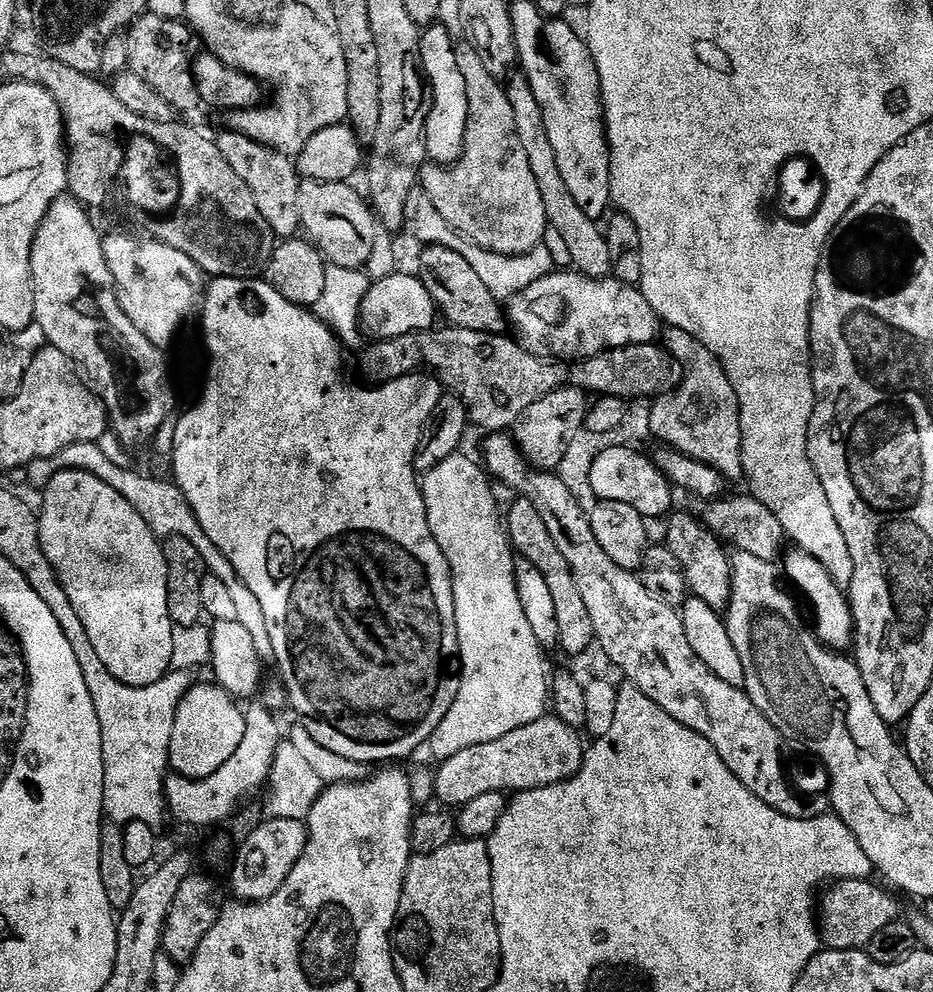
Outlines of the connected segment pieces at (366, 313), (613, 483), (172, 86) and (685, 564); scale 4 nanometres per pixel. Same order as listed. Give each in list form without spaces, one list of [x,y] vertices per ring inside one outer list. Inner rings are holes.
[[[395,271],[392,276],[373,280],[360,307],[360,327],[376,340],[398,338],[411,332],[427,332],[437,323],[438,311],[420,276]]]
[[[608,448],[592,460],[588,468],[588,484],[597,501],[626,502],[645,518],[660,516],[672,504],[673,485],[656,469],[655,463],[632,448]]]
[[[145,14],[127,31],[126,39],[130,50],[128,67],[133,77],[150,82],[150,86],[166,98],[176,114],[201,107],[196,75],[192,73],[194,60],[191,55],[188,57],[188,43],[194,40],[194,33],[187,23]]]
[[[680,512],[668,524],[668,539],[666,545],[678,560],[682,574],[684,575],[687,584],[687,591],[693,597],[702,602],[706,602],[706,606],[710,606],[710,610],[724,614],[728,611],[728,603],[732,597],[732,573],[734,571],[734,564],[728,561],[728,556],[725,545],[722,543],[720,537],[715,536],[704,523],[699,519],[696,520],[692,516],[687,516],[686,513]]]

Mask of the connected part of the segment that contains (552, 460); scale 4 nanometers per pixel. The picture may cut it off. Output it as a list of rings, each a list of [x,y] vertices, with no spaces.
[[[559,388],[546,394],[546,398],[538,398],[530,410],[523,412],[512,425],[510,435],[533,468],[559,469],[559,464],[568,452],[568,443],[584,428],[589,407],[589,393],[577,388]]]

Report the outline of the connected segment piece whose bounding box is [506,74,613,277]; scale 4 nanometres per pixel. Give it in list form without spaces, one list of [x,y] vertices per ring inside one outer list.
[[[517,75],[506,86],[507,98],[514,110],[514,130],[518,130],[518,139],[522,141],[522,150],[526,150],[526,159],[530,161],[530,170],[534,170],[534,179],[538,182],[538,190],[542,190],[542,202],[546,202],[546,218],[551,227],[558,229],[567,243],[573,259],[571,267],[578,273],[592,277],[611,277],[613,275],[611,246],[609,237],[602,231],[595,220],[586,218],[574,202],[574,194],[566,186],[562,178],[562,170],[558,170],[558,158],[554,154],[554,146],[550,146],[550,138],[546,134],[546,118],[542,118],[542,106],[530,89],[528,79]]]

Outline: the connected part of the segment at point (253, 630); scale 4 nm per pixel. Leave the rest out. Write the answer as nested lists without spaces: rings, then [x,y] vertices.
[[[78,442],[74,446],[66,446],[66,450],[58,450],[58,454],[54,454],[50,458],[35,460],[28,465],[29,485],[33,489],[36,487],[37,490],[43,490],[60,472],[89,472],[94,474],[94,478],[102,478],[102,482],[106,482],[106,486],[110,486],[110,490],[118,490],[118,494],[122,494],[122,498],[126,498],[126,502],[130,502],[130,506],[134,506],[134,510],[138,510],[138,514],[142,514],[146,526],[150,526],[150,530],[157,538],[181,536],[194,542],[194,550],[198,550],[198,554],[202,554],[205,569],[211,575],[222,578],[222,582],[226,582],[226,587],[230,589],[232,601],[235,602],[238,609],[236,620],[242,622],[242,626],[246,626],[246,630],[250,630],[250,635],[254,638],[254,646],[260,655],[261,665],[275,665],[274,642],[270,642],[266,614],[262,611],[258,598],[254,598],[254,594],[250,594],[250,590],[243,580],[238,578],[234,566],[230,566],[230,562],[222,554],[222,550],[218,550],[218,546],[214,546],[214,542],[210,542],[210,538],[206,538],[206,530],[202,530],[194,510],[188,505],[186,498],[175,483],[169,482],[167,479],[156,479],[143,471],[140,471],[141,473],[131,472],[130,469],[115,464],[100,447],[99,443]]]

